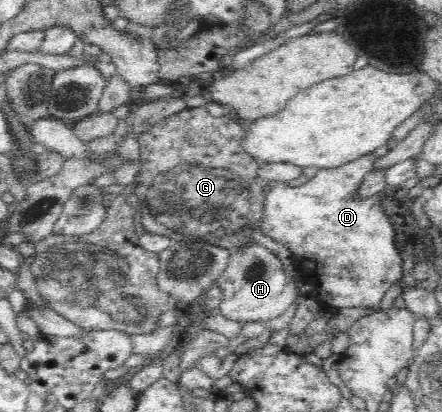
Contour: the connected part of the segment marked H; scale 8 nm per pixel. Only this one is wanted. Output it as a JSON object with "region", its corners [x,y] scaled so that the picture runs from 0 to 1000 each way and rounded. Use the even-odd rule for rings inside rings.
{"region":[[[561,587],[552,597],[527,600],[511,655],[493,670],[484,689],[505,709],[493,743],[500,762],[529,779],[609,782],[652,752],[652,743],[676,718],[670,675],[649,675],[640,641],[620,614],[584,590]]]}

